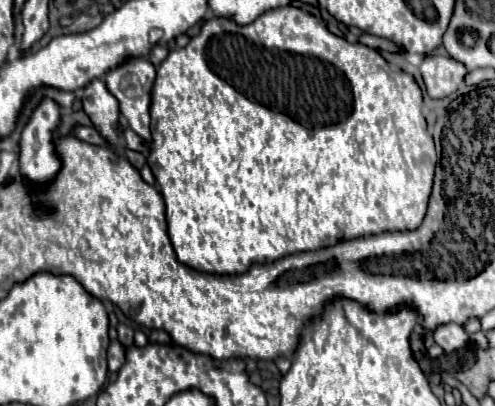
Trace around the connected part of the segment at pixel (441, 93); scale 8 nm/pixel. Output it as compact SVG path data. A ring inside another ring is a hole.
M428 56L420 64L426 90L432 98L444 98L458 90L468 70L450 56Z

